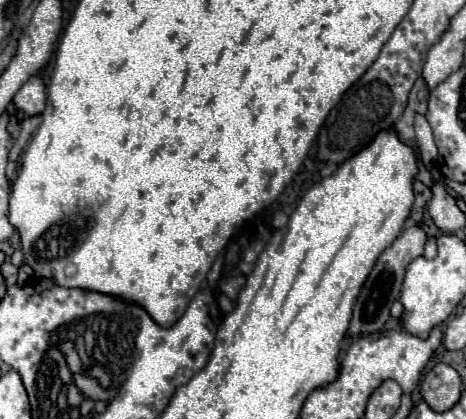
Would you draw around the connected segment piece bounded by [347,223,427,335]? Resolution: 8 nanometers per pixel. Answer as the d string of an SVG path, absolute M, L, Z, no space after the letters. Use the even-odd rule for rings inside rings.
M409 225L395 241L389 249L385 249L381 253L381 257L377 259L375 267L371 269L367 281L361 287L361 293L357 297L355 309L353 309L353 317L349 323L347 333L349 335L367 335L367 333L377 333L385 327L387 319L389 319L389 309L393 305L395 299L399 299L399 291L401 291L401 283L403 283L403 275L407 265L417 259L419 255L423 255L423 247L425 247L427 235L419 225Z

